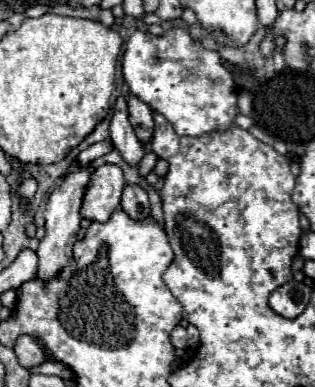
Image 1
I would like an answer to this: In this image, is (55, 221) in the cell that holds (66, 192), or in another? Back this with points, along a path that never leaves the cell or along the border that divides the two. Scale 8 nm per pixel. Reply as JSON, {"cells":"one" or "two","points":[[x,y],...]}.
{"cells":"one","points":[[62,208]]}

